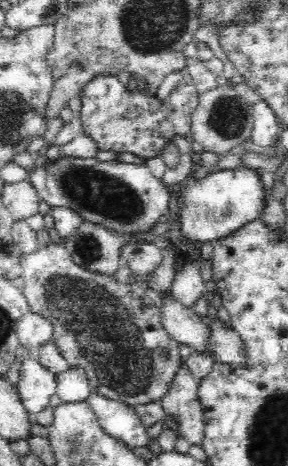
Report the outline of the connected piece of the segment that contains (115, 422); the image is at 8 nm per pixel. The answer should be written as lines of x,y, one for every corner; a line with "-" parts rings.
90,394
87,401
107,435
133,447
149,446
149,434
132,406

